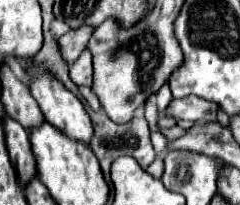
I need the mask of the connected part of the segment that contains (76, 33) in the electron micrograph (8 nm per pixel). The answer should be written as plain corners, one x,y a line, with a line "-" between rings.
79,27
79,29
71,29
69,33
65,33
63,37
59,37
59,45
61,45
61,53
63,57
73,63
85,49
87,49
87,41
91,39
91,33
95,29
93,27

